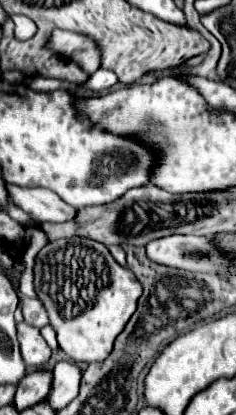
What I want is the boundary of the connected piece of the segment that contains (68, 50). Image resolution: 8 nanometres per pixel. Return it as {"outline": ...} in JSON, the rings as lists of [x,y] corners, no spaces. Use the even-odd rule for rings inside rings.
{"outline":[[[54,30],[46,42],[46,48],[54,50],[54,54],[66,60],[76,62],[86,74],[92,74],[100,68],[98,46],[86,36],[80,36],[68,30]]]}

